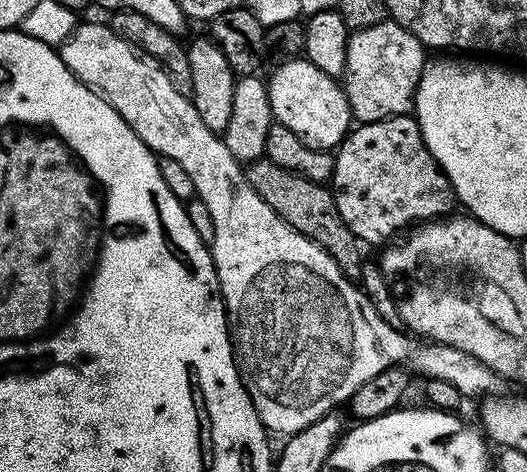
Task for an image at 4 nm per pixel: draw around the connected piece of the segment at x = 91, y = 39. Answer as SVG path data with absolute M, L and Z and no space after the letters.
M81 21L70 37L65 42L60 43L58 53L61 60L66 64L66 68L70 68L70 72L78 81L86 83L88 89L95 90L108 99L109 104L120 113L122 120L126 120L126 124L130 124L130 128L152 149L153 154L160 158L178 160L178 164L182 164L182 168L186 168L190 180L194 180L194 188L198 197L202 200L202 204L206 204L206 208L210 208L210 216L214 220L214 240L210 243L212 262L216 265L216 275L220 281L220 294L224 298L224 311L228 313L228 332L232 340L232 353L236 360L236 370L240 374L242 384L246 388L246 392L250 396L265 430L273 435L294 435L302 428L314 424L314 420L333 413L337 408L340 408L343 402L345 405L351 399L352 394L358 392L358 388L362 388L362 384L366 384L366 380L374 380L374 376L378 376L378 372L386 372L391 366L403 367L408 364L404 362L412 362L412 366L410 365L411 373L413 375L421 374L421 379L437 378L438 380L446 380L446 384L454 384L454 388L458 388L458 392L462 392L465 399L468 400L476 397L476 399L479 399L481 396L491 395L495 391L492 389L495 388L496 382L498 383L498 376L490 368L486 368L486 364L474 360L474 356L470 356L470 352L462 352L458 348L450 348L439 344L429 344L427 341L417 340L415 337L409 336L404 330L390 328L390 324L386 324L386 320L382 320L382 316L378 316L378 312L374 312L374 304L370 304L370 300L365 296L359 285L351 282L341 272L338 264L334 264L332 257L317 242L312 242L306 236L302 236L302 232L290 228L290 224L286 224L282 220L282 216L278 216L278 212L274 212L274 208L270 208L270 204L266 204L266 200L262 200L262 196L258 196L258 192L254 192L254 188L250 188L247 173L242 169L241 163L236 161L235 156L230 152L230 148L226 148L223 137L210 132L210 128L206 128L206 124L202 124L198 112L192 107L191 97L182 92L174 92L174 84L170 84L164 69L145 58L125 38L115 34L111 25L104 23L103 26L100 22Z

